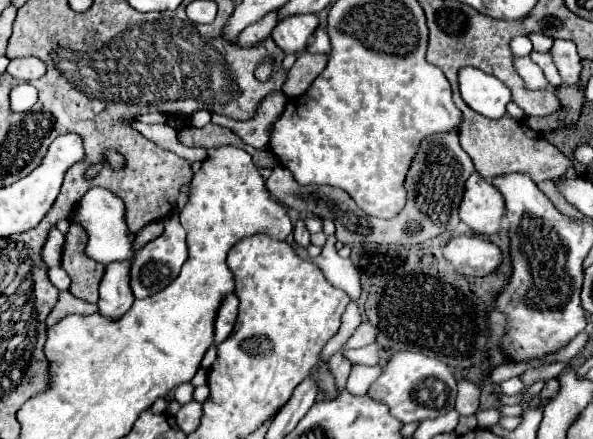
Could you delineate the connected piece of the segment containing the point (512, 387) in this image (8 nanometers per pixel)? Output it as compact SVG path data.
M516 376L516 378L512 378L512 380L506 380L504 384L502 384L502 394L518 394L520 390L524 388L524 382L522 382L522 378L520 376Z

